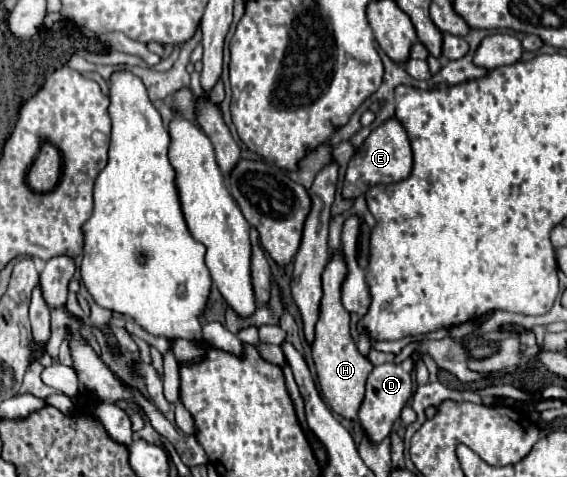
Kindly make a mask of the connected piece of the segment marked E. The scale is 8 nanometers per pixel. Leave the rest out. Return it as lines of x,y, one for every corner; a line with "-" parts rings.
388,119
386,123
382,123
380,127
376,127
370,133
370,137
364,141
364,145
350,159
342,197
356,199
356,197
364,195
372,185
398,183
398,181
406,179
406,175
410,175
410,171
412,171
412,149
410,149
408,135
398,119

